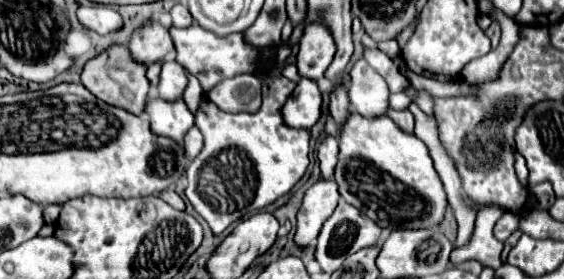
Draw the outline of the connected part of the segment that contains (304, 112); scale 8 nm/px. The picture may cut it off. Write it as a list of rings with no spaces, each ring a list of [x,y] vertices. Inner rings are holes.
[[[301,78],[291,100],[283,106],[283,118],[295,128],[311,128],[321,114],[321,92],[315,80]]]

